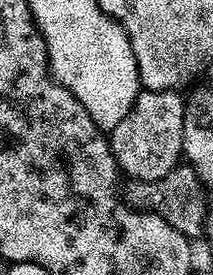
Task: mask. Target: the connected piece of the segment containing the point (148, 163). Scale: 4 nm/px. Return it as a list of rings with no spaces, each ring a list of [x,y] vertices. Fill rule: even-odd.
[[[170,88],[169,90],[143,90],[136,96],[129,114],[121,118],[115,126],[109,130],[109,143],[111,153],[119,166],[120,173],[124,177],[133,180],[160,180],[180,163],[183,156],[183,109],[184,97]]]

